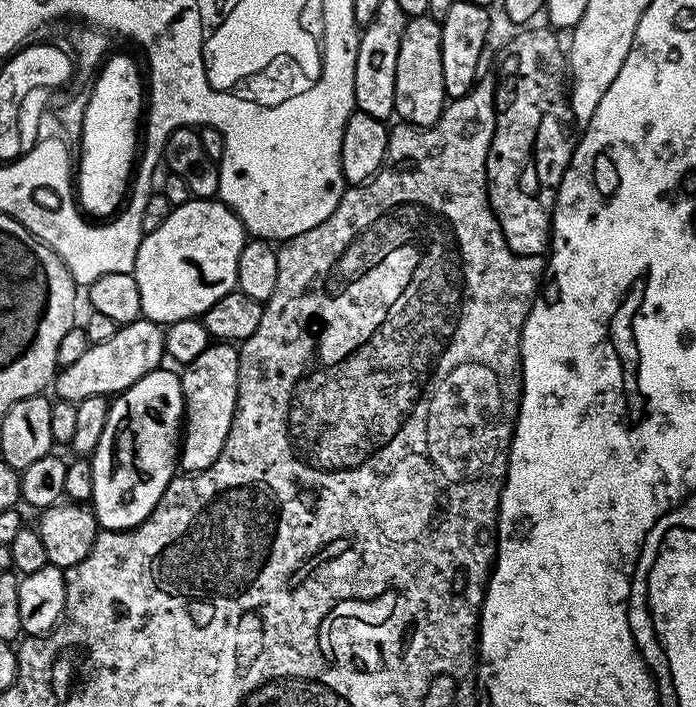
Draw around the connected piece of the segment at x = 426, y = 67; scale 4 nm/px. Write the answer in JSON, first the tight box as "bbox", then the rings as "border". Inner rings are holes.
{"bbox":[394,14,446,128],"border":[[[427,14],[413,16],[402,30],[402,43],[398,45],[398,70],[394,70],[394,106],[395,115],[403,123],[414,128],[430,128],[440,121],[446,101],[446,78],[442,78],[442,24],[441,21]]]}

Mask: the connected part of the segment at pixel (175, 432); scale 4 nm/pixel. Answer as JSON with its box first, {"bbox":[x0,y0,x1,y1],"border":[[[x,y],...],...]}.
{"bbox":[90,375,184,532],"border":[[[160,375],[143,376],[111,401],[106,430],[102,430],[102,438],[90,457],[93,468],[90,507],[101,529],[123,532],[125,528],[137,528],[156,509],[166,486],[177,475],[184,395],[179,375]]]}

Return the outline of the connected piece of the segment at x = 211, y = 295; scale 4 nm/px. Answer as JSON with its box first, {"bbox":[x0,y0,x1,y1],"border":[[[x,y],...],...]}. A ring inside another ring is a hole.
{"bbox":[131,198,245,322],"border":[[[193,198],[185,204],[175,205],[166,222],[162,222],[158,230],[147,233],[141,239],[136,265],[131,270],[138,282],[138,298],[143,319],[171,322],[203,317],[204,312],[214,306],[214,302],[218,302],[236,288],[238,258],[245,243],[244,223],[219,199]]]}

